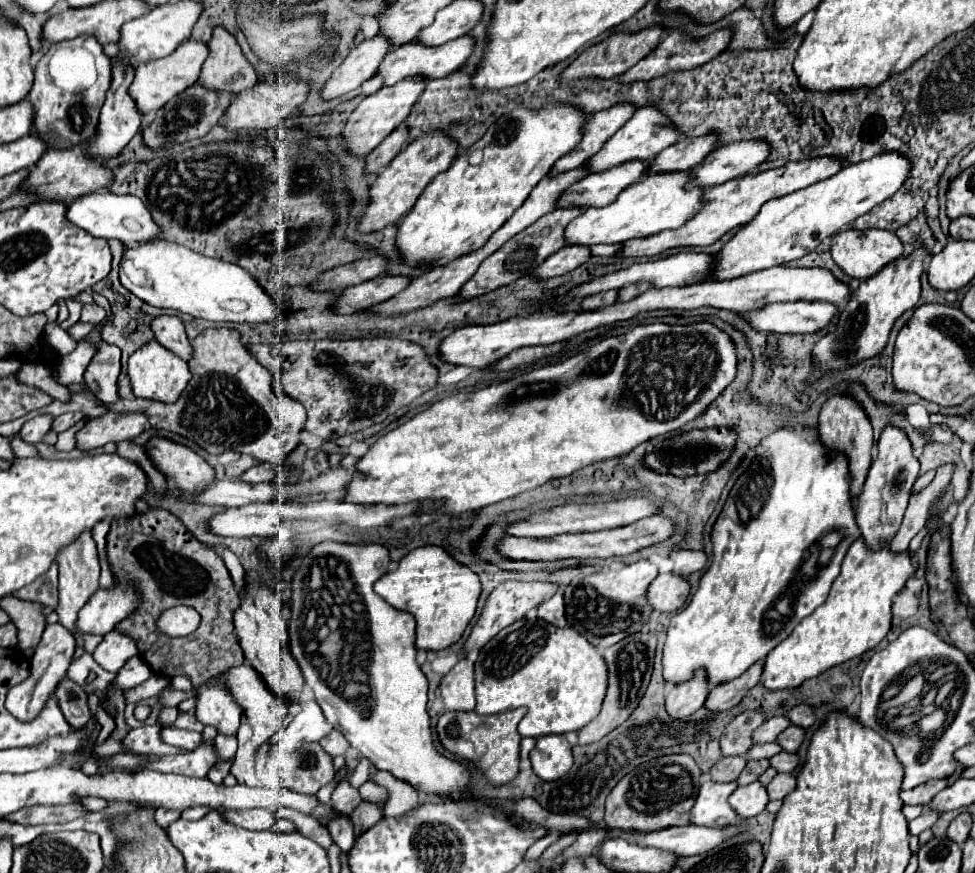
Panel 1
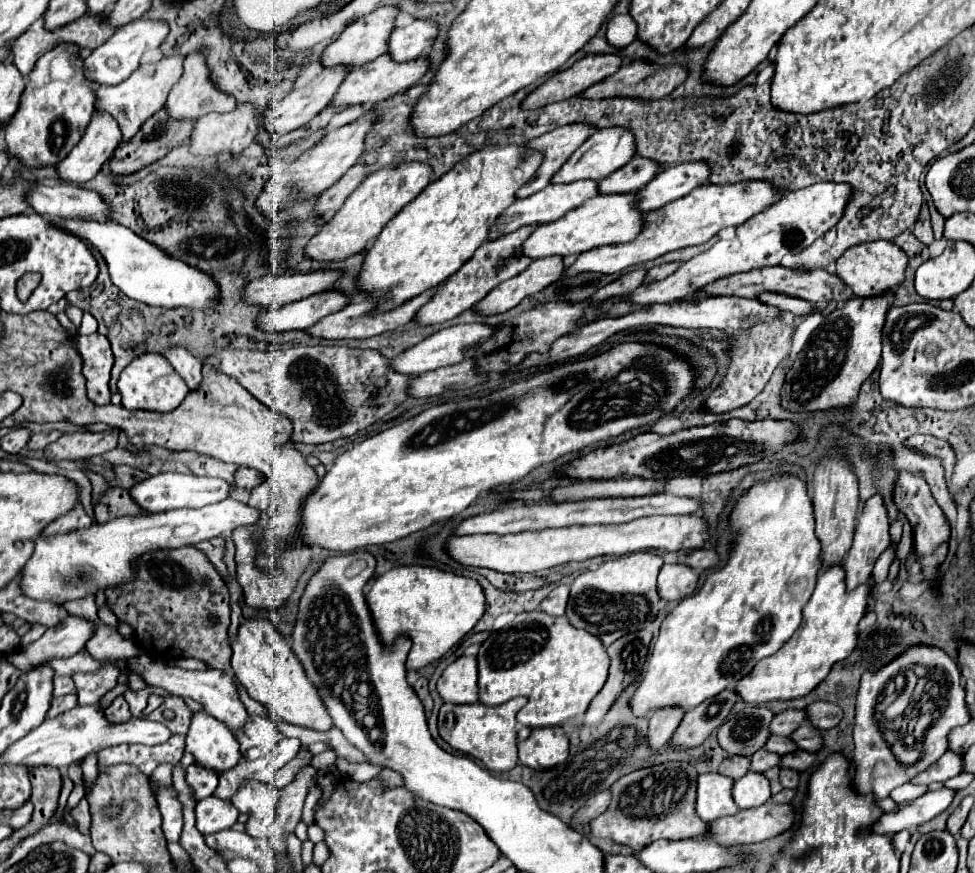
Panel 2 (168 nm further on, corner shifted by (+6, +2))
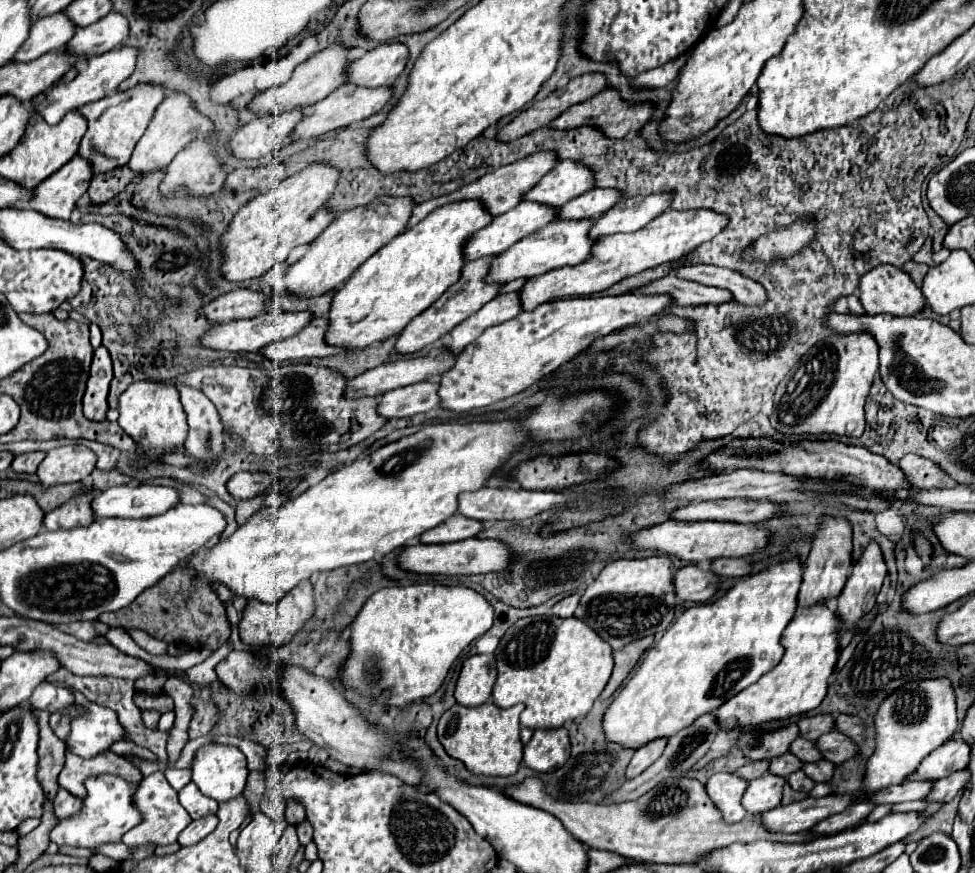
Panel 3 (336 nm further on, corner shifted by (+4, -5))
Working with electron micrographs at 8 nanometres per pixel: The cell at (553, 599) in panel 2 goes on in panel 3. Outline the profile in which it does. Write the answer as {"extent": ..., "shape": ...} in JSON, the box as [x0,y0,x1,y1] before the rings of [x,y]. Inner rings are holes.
{"extent":[551,594,579,618],"shape":[[[569,594],[569,596],[565,596],[563,600],[559,600],[559,602],[551,608],[551,612],[553,612],[555,616],[559,616],[559,618],[571,618],[573,612],[575,612],[575,608],[577,608],[577,604],[579,604],[579,594]]]}

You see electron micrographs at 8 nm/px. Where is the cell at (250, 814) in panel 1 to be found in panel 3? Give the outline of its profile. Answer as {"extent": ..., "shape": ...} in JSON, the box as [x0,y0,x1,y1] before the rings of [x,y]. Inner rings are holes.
{"extent":[179,814,219,846],"shape":[[[211,814],[209,818],[201,818],[201,820],[193,820],[181,834],[179,834],[179,844],[181,846],[193,846],[197,842],[201,842],[205,836],[209,836],[215,828],[217,828],[219,818],[215,814]]]}

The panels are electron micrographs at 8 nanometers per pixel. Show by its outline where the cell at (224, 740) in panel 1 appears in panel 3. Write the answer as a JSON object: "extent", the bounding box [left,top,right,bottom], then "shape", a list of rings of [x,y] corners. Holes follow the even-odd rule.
{"extent":[179,782,219,820],"shape":[[[189,782],[181,792],[179,792],[179,802],[181,806],[189,812],[189,816],[193,820],[203,818],[207,814],[215,814],[219,804],[213,802],[213,798],[201,794],[201,790],[197,790],[197,786],[193,782]]]}

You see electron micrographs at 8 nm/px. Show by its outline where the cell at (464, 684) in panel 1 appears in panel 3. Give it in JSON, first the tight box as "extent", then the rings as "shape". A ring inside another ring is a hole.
{"extent":[455,654,495,706],"shape":[[[477,654],[463,662],[457,684],[455,700],[461,706],[481,706],[489,700],[495,682],[495,658],[493,654]]]}

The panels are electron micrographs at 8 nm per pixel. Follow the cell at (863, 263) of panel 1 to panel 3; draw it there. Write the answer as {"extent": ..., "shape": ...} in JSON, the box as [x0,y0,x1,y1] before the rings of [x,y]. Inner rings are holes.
{"extent":[857,264,925,316],"shape":[[[881,264],[881,266],[875,266],[873,270],[865,272],[861,276],[857,296],[859,296],[859,300],[861,300],[861,304],[863,304],[863,308],[865,308],[867,314],[915,316],[925,306],[923,294],[915,286],[915,282],[911,280],[911,276],[905,270],[895,268],[895,266],[889,266],[889,264]]]}

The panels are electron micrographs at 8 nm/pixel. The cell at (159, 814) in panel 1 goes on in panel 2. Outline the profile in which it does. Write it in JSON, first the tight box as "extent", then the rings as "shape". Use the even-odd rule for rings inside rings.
{"extent":[149,763,173,787],"shape":[[[171,763],[159,765],[159,767],[153,771],[153,775],[149,777],[151,787],[155,787],[155,785],[171,785],[171,771],[173,771],[173,765],[171,765]]]}

